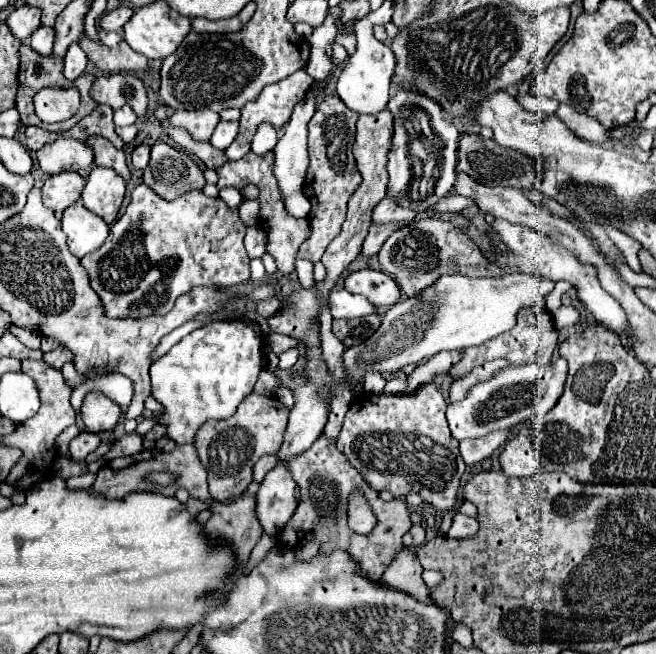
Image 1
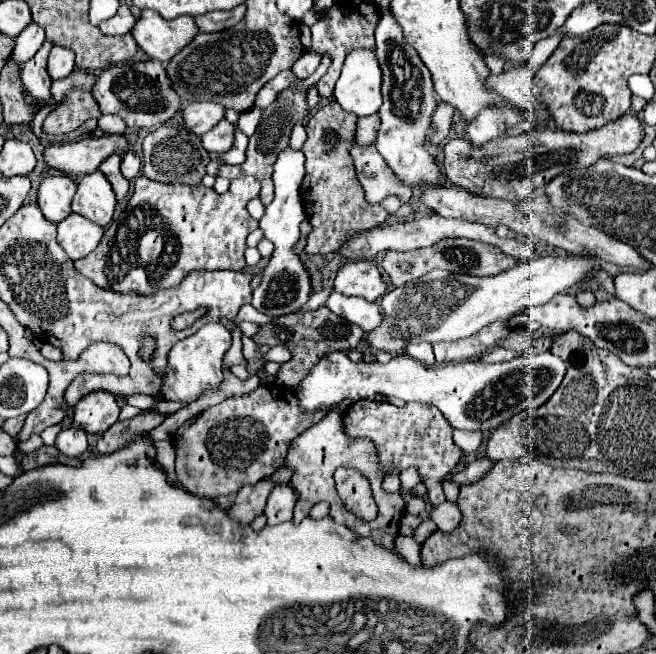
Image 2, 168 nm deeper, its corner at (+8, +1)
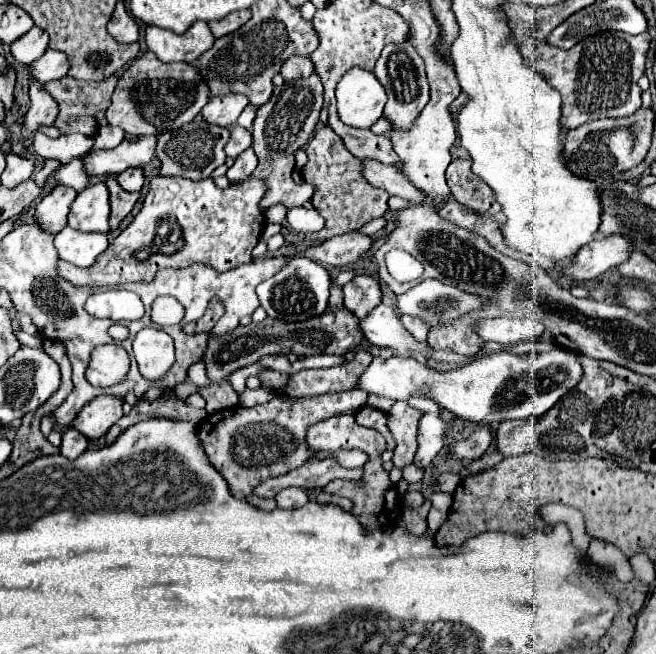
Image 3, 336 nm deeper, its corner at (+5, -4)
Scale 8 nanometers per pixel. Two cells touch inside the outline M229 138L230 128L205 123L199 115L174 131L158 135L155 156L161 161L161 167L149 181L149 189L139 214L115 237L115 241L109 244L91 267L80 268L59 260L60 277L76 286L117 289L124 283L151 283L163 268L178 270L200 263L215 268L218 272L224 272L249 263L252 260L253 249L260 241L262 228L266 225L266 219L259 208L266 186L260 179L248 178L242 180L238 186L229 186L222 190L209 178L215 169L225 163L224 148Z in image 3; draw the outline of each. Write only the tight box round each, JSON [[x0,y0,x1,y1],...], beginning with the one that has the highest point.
[[155,115,230,182],[58,173,266,289]]

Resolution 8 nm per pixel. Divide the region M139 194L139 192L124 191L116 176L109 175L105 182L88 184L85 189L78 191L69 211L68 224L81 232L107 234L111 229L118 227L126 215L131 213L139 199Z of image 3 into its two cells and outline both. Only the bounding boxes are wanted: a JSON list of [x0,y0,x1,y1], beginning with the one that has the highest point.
[[105,175,139,229],[68,182,110,233]]

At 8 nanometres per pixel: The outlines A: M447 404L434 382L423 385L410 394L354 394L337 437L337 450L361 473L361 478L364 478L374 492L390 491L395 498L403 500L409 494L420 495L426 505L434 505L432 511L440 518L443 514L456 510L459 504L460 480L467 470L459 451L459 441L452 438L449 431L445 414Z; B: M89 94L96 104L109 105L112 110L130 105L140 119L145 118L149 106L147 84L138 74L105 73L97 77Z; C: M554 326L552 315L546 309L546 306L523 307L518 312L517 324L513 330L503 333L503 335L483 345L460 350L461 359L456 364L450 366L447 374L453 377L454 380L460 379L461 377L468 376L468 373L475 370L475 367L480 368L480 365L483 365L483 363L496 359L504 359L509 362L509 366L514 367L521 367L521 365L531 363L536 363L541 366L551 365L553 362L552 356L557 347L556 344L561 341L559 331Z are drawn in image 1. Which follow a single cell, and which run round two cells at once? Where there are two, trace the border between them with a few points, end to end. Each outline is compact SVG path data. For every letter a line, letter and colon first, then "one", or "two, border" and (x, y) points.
A: one
B: one
C: one

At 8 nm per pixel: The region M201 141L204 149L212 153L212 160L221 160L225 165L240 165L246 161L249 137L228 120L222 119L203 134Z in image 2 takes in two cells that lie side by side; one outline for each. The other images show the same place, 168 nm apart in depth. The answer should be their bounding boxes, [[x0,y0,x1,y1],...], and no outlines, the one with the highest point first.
[[201,119,237,155],[211,127,249,165]]

